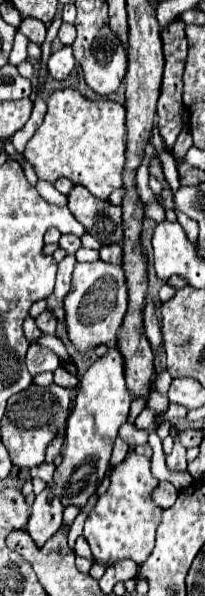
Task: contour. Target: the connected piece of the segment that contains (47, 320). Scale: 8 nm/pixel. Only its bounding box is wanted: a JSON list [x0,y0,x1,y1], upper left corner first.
[35,312,57,334]

